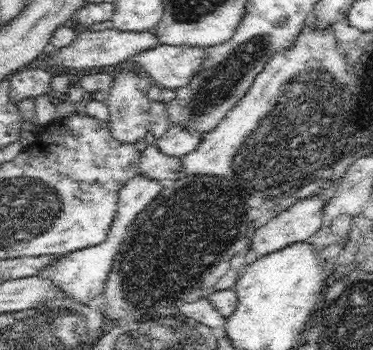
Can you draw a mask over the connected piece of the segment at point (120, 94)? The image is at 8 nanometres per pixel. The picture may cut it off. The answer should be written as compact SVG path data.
M121 71L113 75L111 89L107 91L108 98L106 104L110 113L109 127L113 137L123 143L136 143L149 130L149 110L152 100L147 97L145 90L149 84L153 83L152 79L145 73L139 71Z

